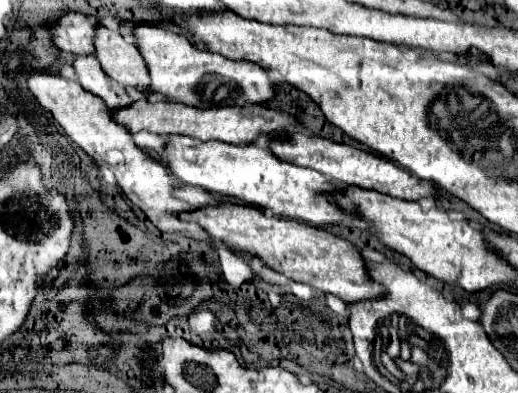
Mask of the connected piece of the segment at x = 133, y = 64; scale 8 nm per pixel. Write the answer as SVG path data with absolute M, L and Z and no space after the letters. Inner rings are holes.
M99 24L95 36L95 56L99 58L105 74L109 74L121 86L137 90L151 102L163 100L161 94L155 94L151 90L149 70L141 52L135 46L127 44L119 32L113 32Z

